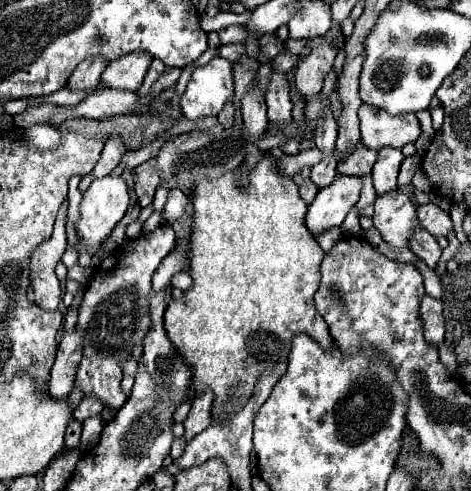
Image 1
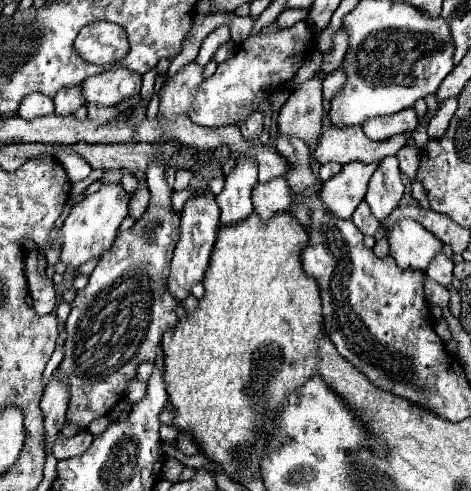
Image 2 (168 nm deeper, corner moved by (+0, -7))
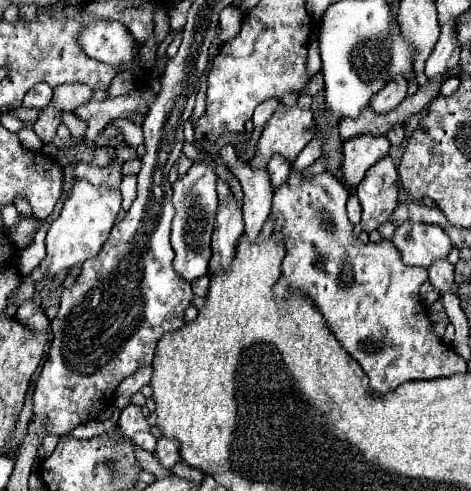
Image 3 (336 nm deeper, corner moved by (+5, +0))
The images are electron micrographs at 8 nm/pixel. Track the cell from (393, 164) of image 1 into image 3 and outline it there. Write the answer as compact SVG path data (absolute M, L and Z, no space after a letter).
M388 155L368 169L356 195L362 205L362 225L368 233L388 221L398 205L398 173Z

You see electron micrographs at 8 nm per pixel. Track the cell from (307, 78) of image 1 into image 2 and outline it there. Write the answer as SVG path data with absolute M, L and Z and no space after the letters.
M309 78L299 90L293 90L289 100L279 112L277 132L287 138L301 138L305 144L315 144L321 136L323 124L323 98L321 80Z

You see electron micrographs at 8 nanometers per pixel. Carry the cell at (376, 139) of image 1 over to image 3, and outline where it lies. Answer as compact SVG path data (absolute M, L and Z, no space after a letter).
M398 79L398 81L390 81L390 85L386 85L386 89L382 89L382 93L374 97L374 101L370 101L370 107L376 115L388 115L404 99L406 99L406 79Z

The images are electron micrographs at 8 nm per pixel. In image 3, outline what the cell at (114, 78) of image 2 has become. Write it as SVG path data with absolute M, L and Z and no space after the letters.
M82 83L58 85L58 89L54 89L52 101L64 111L74 111L76 107L88 103L92 99L92 93L94 91L88 85L82 85Z

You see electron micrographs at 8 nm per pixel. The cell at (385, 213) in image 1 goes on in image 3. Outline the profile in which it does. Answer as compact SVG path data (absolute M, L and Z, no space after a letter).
M410 221L396 227L392 243L400 251L402 263L416 267L428 267L432 261L444 259L452 249L442 227Z

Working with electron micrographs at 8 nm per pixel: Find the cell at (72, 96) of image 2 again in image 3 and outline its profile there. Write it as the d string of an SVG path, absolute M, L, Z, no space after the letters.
M50 103L48 107L42 109L38 121L34 123L34 131L38 133L38 137L42 139L42 143L50 143L52 137L56 135L58 125L62 123L60 115L62 115L62 109L58 109L56 103Z

